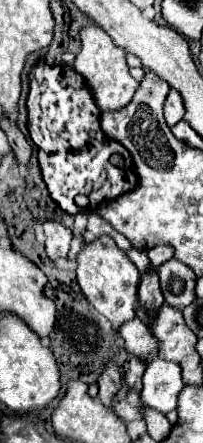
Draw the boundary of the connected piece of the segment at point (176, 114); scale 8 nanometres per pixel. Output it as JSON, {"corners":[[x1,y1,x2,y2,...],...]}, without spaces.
{"corners":[[170,89,168,97,166,97,166,103,164,103,164,119,166,119,168,127,174,127,182,117,184,117,184,103,182,103,182,97,180,97,178,91]]}

